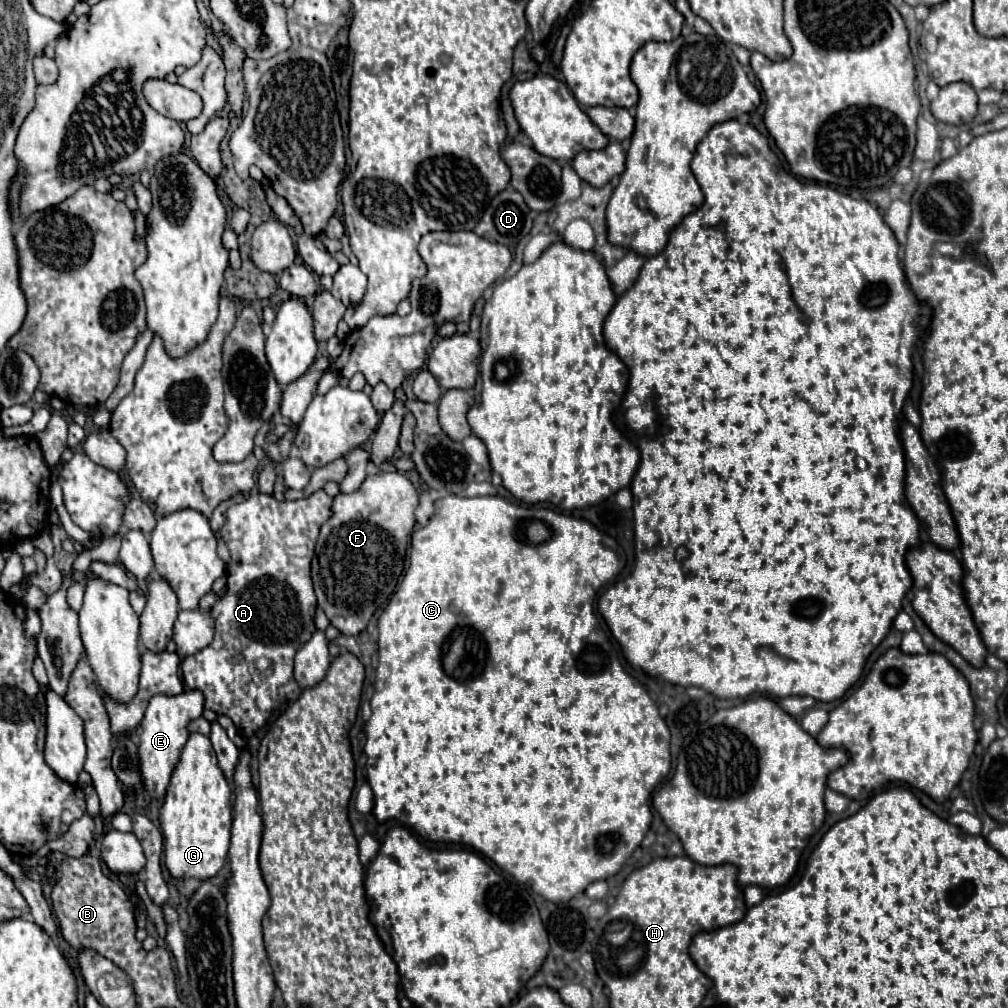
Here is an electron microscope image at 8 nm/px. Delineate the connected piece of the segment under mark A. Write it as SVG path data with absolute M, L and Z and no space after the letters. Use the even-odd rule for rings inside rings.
M324 489L298 501L276 501L266 493L250 493L244 501L230 505L226 513L226 523L220 529L220 535L230 551L230 563L226 565L226 595L214 603L210 613L214 619L214 641L200 653L186 657L182 663L182 675L190 689L200 689L204 693L204 707L216 715L228 715L244 737L252 737L268 723L274 711L294 697L294 655L316 631L316 595L312 589L311 560L315 555L320 527L330 517L332 499ZM258 659L270 661L270 677L268 673L264 675L258 671Z

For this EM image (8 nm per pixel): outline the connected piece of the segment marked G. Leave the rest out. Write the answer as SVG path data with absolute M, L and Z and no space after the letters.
M192 733L172 771L164 803L160 807L160 827L164 835L164 863L172 877L194 877L206 881L224 865L232 829L232 789L218 767L212 743L206 735Z

